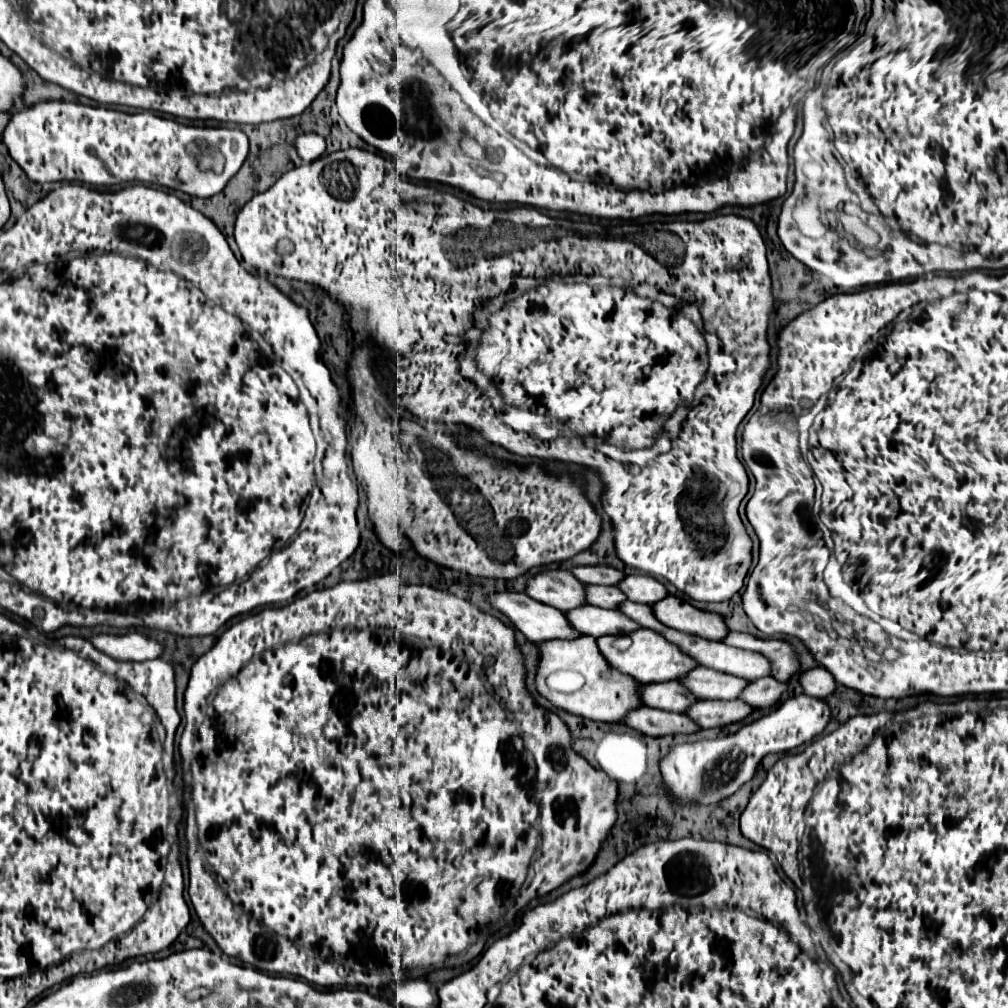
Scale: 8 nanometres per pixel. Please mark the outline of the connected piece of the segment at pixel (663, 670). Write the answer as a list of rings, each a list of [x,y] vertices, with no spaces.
[[[636,629],[628,635],[620,635],[620,637],[604,635],[604,637],[596,639],[596,643],[610,667],[618,669],[624,675],[630,675],[638,683],[672,681],[672,679],[682,677],[684,673],[688,673],[690,669],[694,669],[698,665],[696,661],[686,657],[680,649],[676,649],[676,645],[664,641],[664,637],[660,637],[658,633],[652,633],[650,629]]]

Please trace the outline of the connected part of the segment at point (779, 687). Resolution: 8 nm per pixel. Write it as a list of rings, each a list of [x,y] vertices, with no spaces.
[[[762,677],[750,681],[748,687],[744,687],[744,691],[740,693],[740,699],[750,707],[770,707],[780,699],[784,691],[786,691],[786,683],[778,683],[772,677]]]

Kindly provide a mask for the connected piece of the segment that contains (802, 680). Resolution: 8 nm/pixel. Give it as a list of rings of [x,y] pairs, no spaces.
[[[816,667],[816,669],[808,669],[808,671],[802,671],[800,677],[798,677],[798,683],[802,687],[802,691],[810,697],[826,697],[834,691],[834,677],[824,671],[822,667]]]

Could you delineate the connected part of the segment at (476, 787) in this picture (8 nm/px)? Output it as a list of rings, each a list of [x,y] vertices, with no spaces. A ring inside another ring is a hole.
[[[390,573],[390,575],[380,575],[380,577],[372,577],[372,579],[364,579],[364,581],[352,581],[352,583],[348,583],[348,581],[342,581],[342,583],[338,583],[338,585],[334,585],[334,587],[330,587],[330,589],[324,589],[324,591],[314,591],[314,593],[310,593],[310,595],[306,595],[306,597],[302,597],[302,599],[296,599],[296,601],[294,601],[294,603],[290,603],[290,605],[286,605],[286,607],[278,607],[278,609],[274,609],[274,607],[272,607],[272,609],[264,609],[264,611],[260,611],[260,613],[254,613],[254,615],[248,615],[248,617],[244,617],[244,619],[240,619],[240,621],[238,621],[238,623],[234,623],[234,625],[232,625],[232,627],[228,627],[228,629],[226,629],[226,631],[224,631],[224,633],[222,633],[222,637],[220,637],[220,639],[218,639],[218,641],[216,641],[216,645],[214,645],[214,647],[212,647],[212,649],[210,649],[210,651],[208,651],[208,653],[204,653],[204,655],[202,655],[202,657],[200,657],[200,659],[198,659],[198,661],[196,661],[196,663],[194,663],[194,665],[192,665],[192,671],[190,671],[190,683],[188,683],[188,687],[186,687],[186,691],[185,691],[185,694],[184,694],[184,714],[185,714],[185,720],[186,720],[186,723],[188,723],[188,721],[194,721],[194,723],[196,723],[196,741],[194,741],[194,731],[183,731],[183,733],[182,733],[182,736],[181,736],[181,739],[180,739],[180,742],[179,742],[179,751],[180,751],[180,755],[181,755],[181,759],[182,759],[182,764],[183,764],[183,771],[184,771],[184,778],[183,778],[183,779],[186,779],[186,768],[188,768],[188,764],[190,764],[190,767],[192,767],[192,757],[194,757],[194,755],[196,755],[196,753],[198,753],[198,755],[196,755],[196,763],[194,763],[194,767],[192,767],[192,777],[194,777],[194,779],[192,779],[192,797],[194,797],[194,801],[196,801],[196,810],[195,810],[195,804],[194,804],[194,803],[193,803],[193,802],[192,802],[192,800],[191,800],[191,798],[190,798],[190,790],[189,790],[189,789],[188,789],[188,791],[187,791],[187,793],[185,793],[185,794],[184,794],[184,798],[183,798],[183,803],[184,803],[184,806],[185,806],[185,809],[186,809],[186,811],[187,811],[187,812],[188,812],[188,813],[186,813],[186,819],[187,819],[187,820],[186,820],[186,828],[185,828],[185,836],[186,836],[186,838],[187,838],[187,841],[188,841],[188,843],[187,843],[187,844],[188,844],[188,847],[187,847],[187,849],[188,849],[188,850],[187,850],[187,856],[188,856],[188,863],[190,863],[190,861],[192,861],[192,859],[190,859],[190,857],[192,857],[192,855],[188,855],[188,853],[204,853],[204,861],[208,861],[208,865],[198,865],[198,867],[190,867],[190,887],[188,887],[188,895],[190,895],[190,901],[192,901],[192,905],[194,905],[194,909],[196,909],[196,913],[198,913],[198,917],[200,917],[200,921],[202,921],[202,925],[204,925],[204,927],[206,927],[206,931],[208,931],[208,933],[210,933],[210,935],[212,935],[212,937],[214,937],[214,941],[216,941],[216,943],[218,943],[218,945],[220,945],[220,949],[222,949],[222,951],[224,951],[224,953],[226,953],[226,955],[230,955],[230,957],[238,957],[238,959],[242,959],[242,961],[244,961],[244,963],[250,963],[250,965],[254,965],[254,967],[256,967],[256,969],[260,969],[260,971],[268,971],[268,973],[288,973],[288,975],[296,975],[296,977],[302,977],[302,979],[306,979],[306,981],[308,981],[308,983],[314,983],[314,985],[320,985],[320,987],[334,987],[334,985],[366,985],[366,987],[370,987],[370,985],[376,985],[376,987],[382,987],[382,985],[386,985],[386,983],[392,983],[392,981],[398,981],[398,979],[406,979],[406,973],[408,973],[408,971],[410,971],[410,969],[416,969],[416,967],[422,967],[422,969],[424,969],[424,971],[430,971],[430,969],[440,969],[440,967],[454,967],[454,965],[460,965],[460,963],[464,963],[464,961],[470,961],[470,959],[474,959],[474,957],[478,957],[478,955],[480,955],[480,953],[482,953],[482,949],[484,949],[484,943],[486,943],[486,941],[488,941],[488,937],[490,937],[490,935],[494,935],[494,933],[496,933],[496,931],[498,931],[498,929],[500,929],[500,927],[502,927],[502,925],[504,925],[504,923],[510,923],[510,921],[514,921],[514,917],[516,917],[516,915],[518,915],[518,911],[520,911],[520,909],[522,909],[522,907],[526,907],[526,905],[528,905],[528,901],[530,901],[530,899],[532,899],[532,897],[536,897],[536,895],[540,895],[540,893],[542,893],[542,895],[546,895],[546,893],[550,893],[550,891],[552,891],[552,889],[556,889],[556,887],[558,887],[558,885],[562,885],[562,883],[564,883],[564,881],[568,881],[568,879],[570,879],[570,877],[574,877],[574,875],[580,875],[580,873],[584,873],[584,871],[586,871],[586,869],[588,869],[588,867],[590,867],[590,865],[592,865],[592,861],[594,861],[594,857],[596,857],[596,853],[598,853],[598,849],[600,849],[600,843],[602,843],[602,839],[606,839],[606,835],[608,835],[608,831],[610,831],[610,827],[612,827],[612,825],[614,825],[614,821],[616,821],[616,781],[612,781],[612,779],[610,779],[610,777],[608,777],[608,775],[606,775],[606,773],[602,773],[602,771],[596,771],[596,769],[594,769],[594,767],[592,767],[592,765],[590,765],[590,763],[588,763],[588,761],[586,761],[586,759],[582,759],[582,757],[580,757],[580,755],[576,755],[576,753],[574,753],[574,751],[572,751],[572,749],[570,749],[570,743],[568,743],[568,741],[570,741],[570,731],[568,731],[568,727],[566,727],[566,725],[564,725],[564,721],[562,721],[562,719],[560,719],[560,717],[558,717],[558,715],[556,715],[556,713],[552,713],[552,711],[548,711],[548,709],[540,709],[540,707],[536,707],[536,705],[534,705],[534,703],[532,703],[532,699],[530,699],[530,695],[528,695],[528,693],[526,693],[526,689],[524,689],[524,665],[522,665],[522,655],[520,655],[520,653],[518,653],[518,649],[516,649],[516,643],[514,643],[514,629],[512,629],[512,627],[508,627],[508,625],[504,625],[504,623],[502,623],[502,621],[500,621],[500,619],[496,619],[496,617],[492,617],[492,615],[488,615],[488,613],[482,613],[482,611],[480,611],[480,609],[476,609],[476,607],[474,607],[474,605],[470,605],[470,603],[468,603],[468,601],[462,601],[462,599],[458,599],[458,597],[456,597],[456,595],[450,595],[450,593],[446,593],[446,591],[436,591],[436,589],[432,589],[432,587],[426,587],[426,585],[404,585],[404,583],[400,583],[400,579],[398,579],[398,575],[394,575],[394,573]],[[210,701],[212,701],[212,707],[214,707],[214,719],[212,719],[212,721],[210,721],[210,719],[208,719],[208,707],[210,707]],[[538,837],[540,837],[540,843],[544,843],[544,849],[542,849],[542,851],[540,851],[540,853],[542,853],[542,857],[534,857],[534,861],[532,861],[532,855],[534,855],[534,851],[536,851],[536,847],[538,847]],[[530,865],[532,865],[532,869],[534,869],[534,877],[532,877],[532,881],[530,881],[530,883],[528,883],[528,885],[524,885],[524,883],[526,883],[526,877],[528,877],[528,869],[530,869]],[[222,891],[224,891],[224,893],[226,893],[226,895],[228,895],[228,897],[230,897],[230,901],[232,901],[232,903],[222,903]]]

